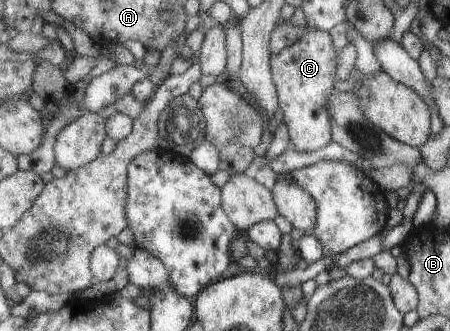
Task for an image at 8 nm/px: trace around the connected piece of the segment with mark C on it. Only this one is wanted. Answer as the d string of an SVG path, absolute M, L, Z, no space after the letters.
M308 29L291 45L271 55L273 80L279 92L283 121L288 127L290 142L299 152L315 152L334 141L329 112L329 98L335 90L339 49L329 31Z

